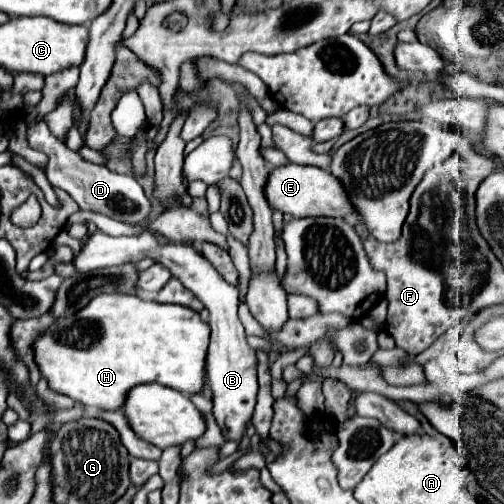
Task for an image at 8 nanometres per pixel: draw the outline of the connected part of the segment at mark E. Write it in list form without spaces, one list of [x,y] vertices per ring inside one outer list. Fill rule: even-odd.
[[[287,164],[271,170],[269,182],[265,186],[265,194],[269,198],[271,208],[281,210],[283,214],[291,214],[293,218],[305,216],[349,216],[357,214],[357,208],[351,204],[351,198],[339,178],[331,172],[325,172],[317,166],[301,166],[301,164]]]

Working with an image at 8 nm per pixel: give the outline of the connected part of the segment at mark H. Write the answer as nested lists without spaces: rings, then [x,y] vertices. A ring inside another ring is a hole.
[[[99,294],[97,298],[93,298],[93,302],[89,302],[89,306],[85,306],[85,310],[79,310],[73,318],[61,318],[57,320],[49,330],[45,330],[37,342],[35,342],[35,360],[41,368],[41,374],[49,380],[49,386],[61,394],[71,396],[75,402],[81,402],[87,408],[101,408],[101,410],[121,410],[127,398],[127,392],[139,384],[149,384],[149,382],[157,382],[157,384],[165,384],[169,388],[175,388],[179,392],[185,394],[199,394],[205,388],[205,354],[207,354],[207,346],[209,346],[209,326],[199,318],[199,312],[185,308],[185,306],[177,306],[177,304],[159,304],[159,302],[149,302],[149,300],[141,300],[135,294]]]

